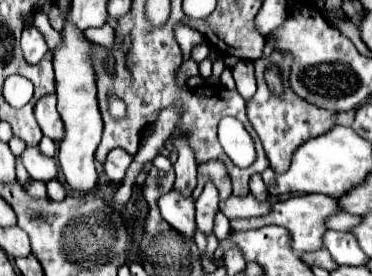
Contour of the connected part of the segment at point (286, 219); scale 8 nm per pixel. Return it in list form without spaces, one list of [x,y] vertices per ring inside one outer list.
[[[300,195],[300,197],[292,197],[288,201],[278,201],[272,211],[268,215],[262,217],[252,217],[252,219],[232,219],[230,227],[234,231],[248,231],[248,229],[260,229],[266,225],[280,225],[286,227],[290,231],[292,237],[292,249],[300,255],[306,251],[318,251],[322,247],[322,235],[326,231],[324,227],[324,219],[332,213],[338,213],[338,205],[334,197],[328,195]]]

